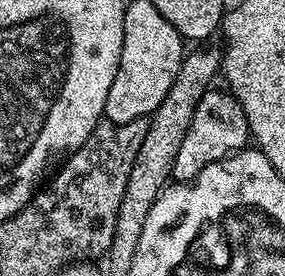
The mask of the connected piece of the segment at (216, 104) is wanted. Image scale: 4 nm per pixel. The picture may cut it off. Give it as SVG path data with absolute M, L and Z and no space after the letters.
M210 87L199 99L199 107L195 107L195 116L191 119L191 127L187 127L187 136L179 146L179 155L175 155L172 180L177 183L193 181L203 167L215 163L250 144L251 134L247 115L243 115L243 107L236 101L232 93L224 88Z

